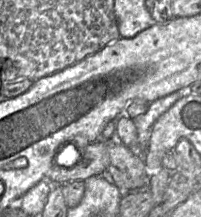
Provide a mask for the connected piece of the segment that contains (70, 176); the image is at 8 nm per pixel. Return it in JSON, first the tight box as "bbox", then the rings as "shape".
{"bbox":[46,137,109,184],"shape":[[[102,137],[83,149],[78,149],[79,156],[75,147],[75,143],[66,143],[59,149],[55,164],[46,175],[49,182],[65,184],[75,180],[84,181],[94,175],[106,175],[109,154]]]}

